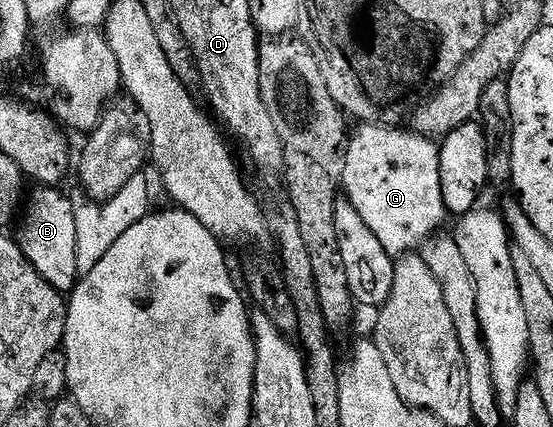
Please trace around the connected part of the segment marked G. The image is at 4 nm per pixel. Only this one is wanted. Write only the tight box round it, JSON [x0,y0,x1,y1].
[343,124,448,257]

